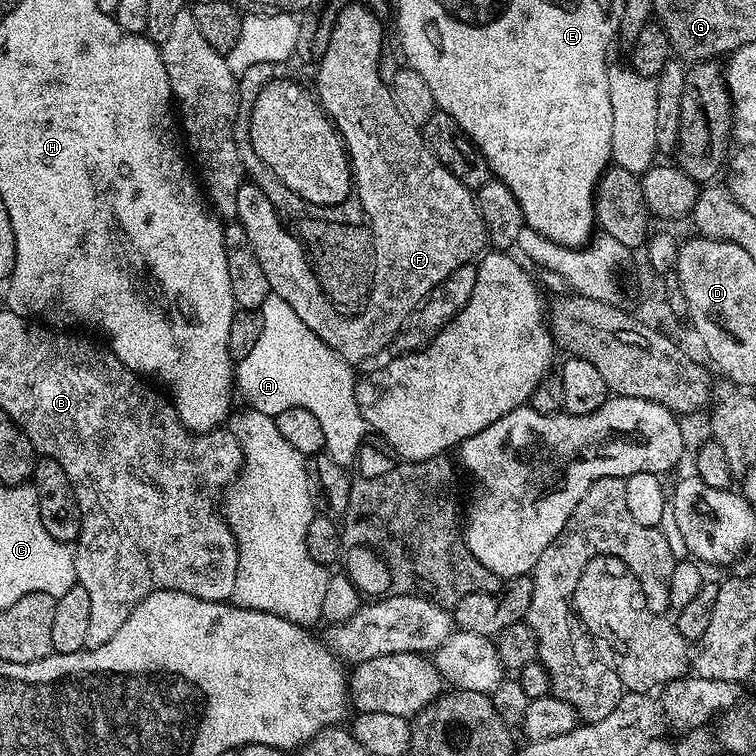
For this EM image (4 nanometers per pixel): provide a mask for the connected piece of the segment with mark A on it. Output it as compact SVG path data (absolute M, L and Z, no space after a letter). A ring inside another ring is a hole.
M264 335L258 338L254 350L250 350L250 354L246 354L246 358L238 361L234 368L234 384L244 395L243 403L249 408L264 412L267 416L275 417L277 412L286 410L287 408L305 408L310 410L310 414L314 414L314 418L318 418L318 423L322 425L322 438L324 439L324 451L332 456L334 462L348 466L356 459L357 452L360 451L365 443L364 432L366 433L366 425L364 415L360 413L358 406L358 398L356 397L356 381L357 373L354 374L353 365L347 360L340 357L337 352L330 346L324 348L324 370L294 370L292 364L288 364L290 370L282 370L280 364L276 362L276 358L272 356L272 350L266 346Z

